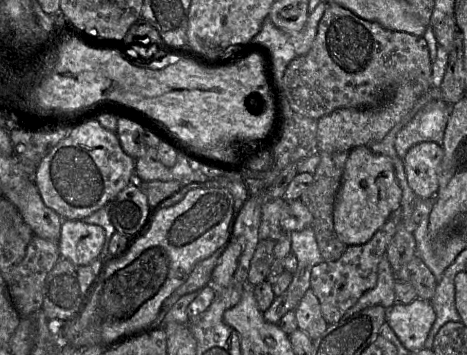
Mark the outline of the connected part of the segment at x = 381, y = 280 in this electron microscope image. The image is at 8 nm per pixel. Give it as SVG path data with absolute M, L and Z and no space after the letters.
M386 253L378 264L377 276L375 287L364 293L356 304L345 312L342 319L348 319L353 314L375 305L380 305L388 310L396 303L393 270Z

